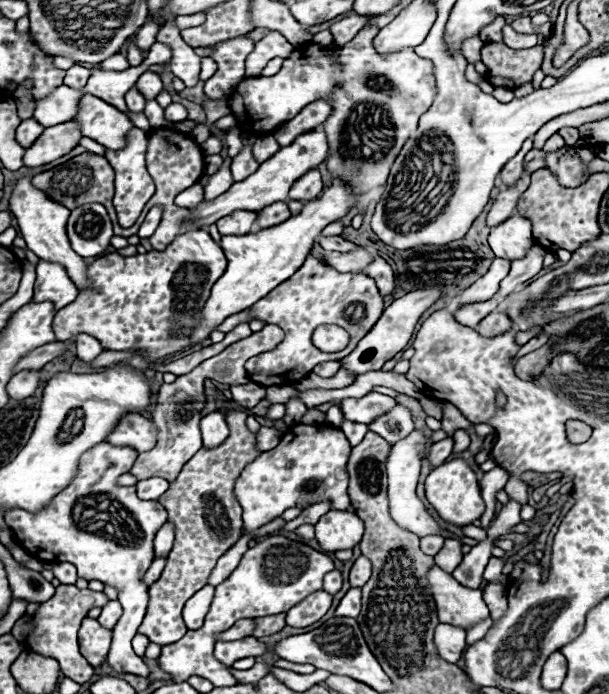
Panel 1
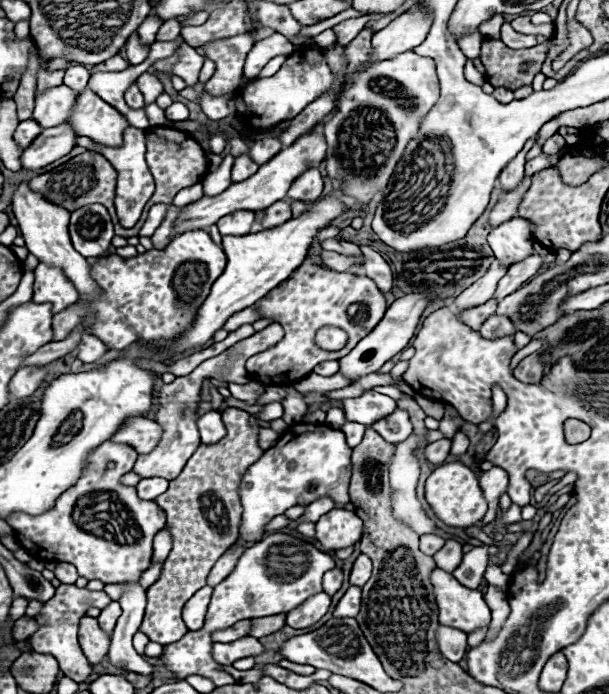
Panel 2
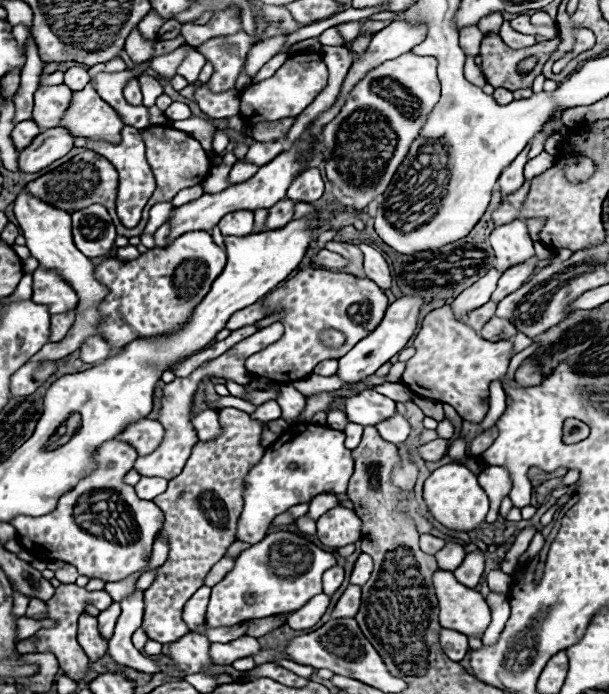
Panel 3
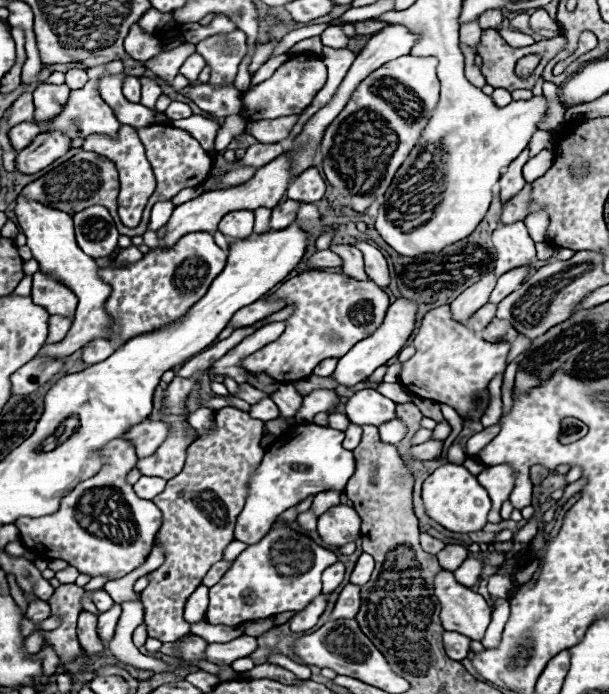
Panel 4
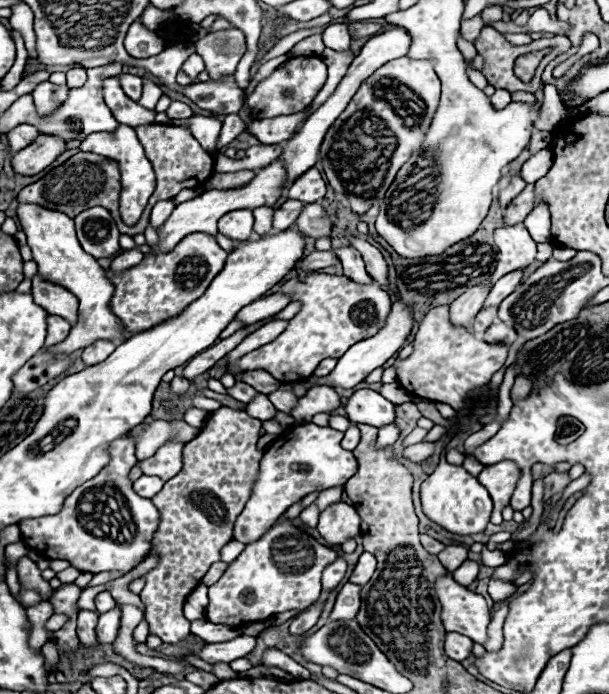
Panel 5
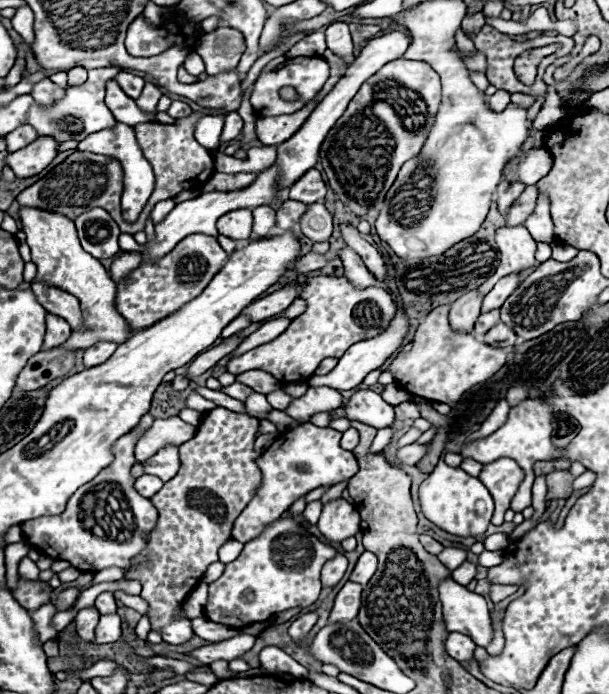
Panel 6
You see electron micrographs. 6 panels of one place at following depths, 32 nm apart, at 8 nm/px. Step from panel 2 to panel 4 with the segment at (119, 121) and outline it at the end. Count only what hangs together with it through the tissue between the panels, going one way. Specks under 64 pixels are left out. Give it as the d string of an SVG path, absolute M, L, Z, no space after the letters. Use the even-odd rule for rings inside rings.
M114 60L114 62L102 64L102 66L90 68L88 84L80 90L72 90L70 100L64 106L62 114L52 122L52 126L42 126L42 130L44 132L46 130L60 130L70 138L86 138L86 136L92 136L92 134L106 134L108 138L116 138L122 122L118 122L118 118L114 116L114 110L110 110L110 106L106 106L106 102L100 98L98 88L96 88L96 78L102 76L102 74L118 74L118 72L124 72L124 62L122 60Z

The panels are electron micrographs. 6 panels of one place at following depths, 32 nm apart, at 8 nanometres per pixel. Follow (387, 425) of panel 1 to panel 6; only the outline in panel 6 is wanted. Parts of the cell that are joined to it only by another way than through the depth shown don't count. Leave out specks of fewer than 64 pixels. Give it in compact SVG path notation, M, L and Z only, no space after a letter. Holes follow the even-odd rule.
M388 426L388 428L380 428L374 442L372 442L372 450L384 450L392 440L394 440L394 428Z

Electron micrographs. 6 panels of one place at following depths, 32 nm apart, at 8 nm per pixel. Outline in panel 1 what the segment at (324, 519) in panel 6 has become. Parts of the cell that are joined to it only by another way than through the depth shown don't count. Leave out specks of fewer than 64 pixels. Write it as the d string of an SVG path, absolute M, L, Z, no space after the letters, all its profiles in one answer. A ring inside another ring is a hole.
M330 510L316 524L316 540L324 552L352 550L364 534L364 522L352 512Z

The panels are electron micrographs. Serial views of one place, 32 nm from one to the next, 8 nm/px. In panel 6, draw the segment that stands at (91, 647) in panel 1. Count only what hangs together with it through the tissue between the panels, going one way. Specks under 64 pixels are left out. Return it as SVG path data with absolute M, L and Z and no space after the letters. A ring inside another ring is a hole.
M84 608L76 614L76 632L82 638L82 642L94 642L94 626L98 624L98 610L96 608Z

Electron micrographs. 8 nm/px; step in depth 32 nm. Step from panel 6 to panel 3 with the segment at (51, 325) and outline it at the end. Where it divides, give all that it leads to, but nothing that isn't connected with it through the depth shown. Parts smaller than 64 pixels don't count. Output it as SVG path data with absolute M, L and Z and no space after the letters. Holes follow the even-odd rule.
M74 308L74 310L66 312L66 314L54 314L52 316L52 326L50 326L52 336L50 336L50 342L58 342L58 340L62 340L68 334L70 326L76 322L76 312L78 310Z

